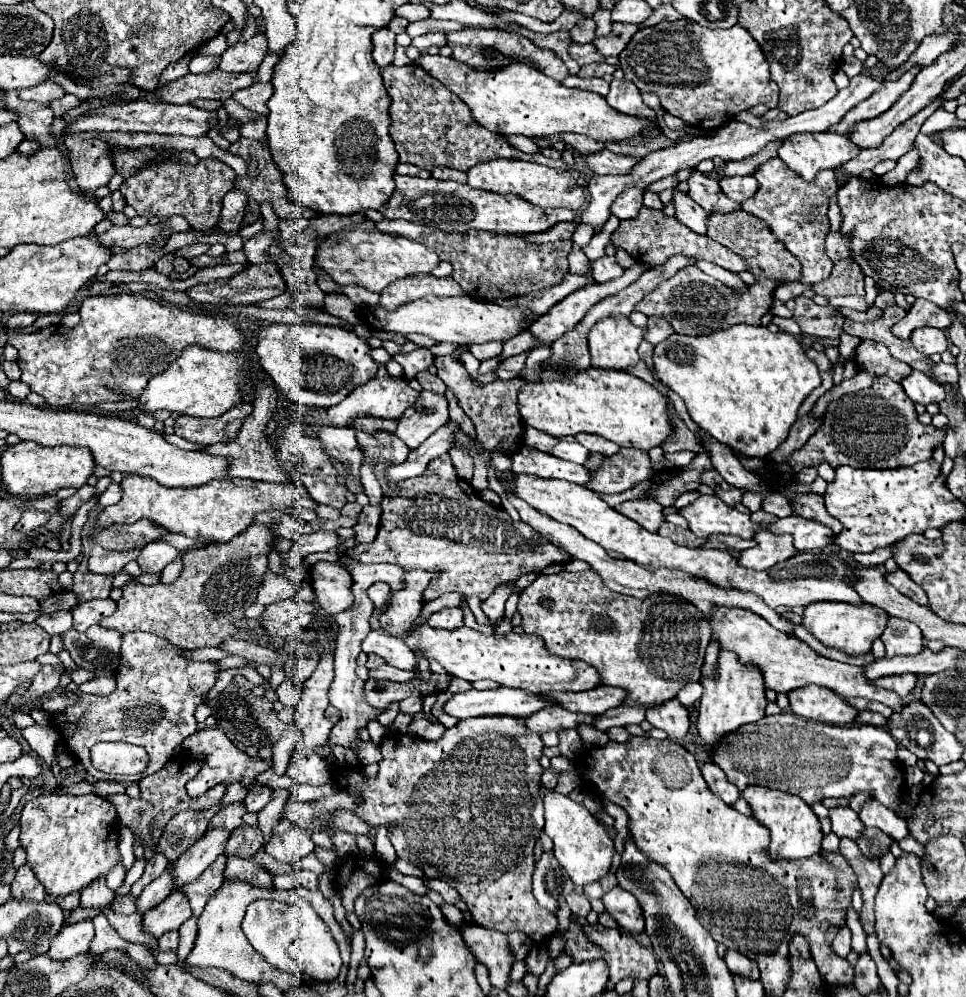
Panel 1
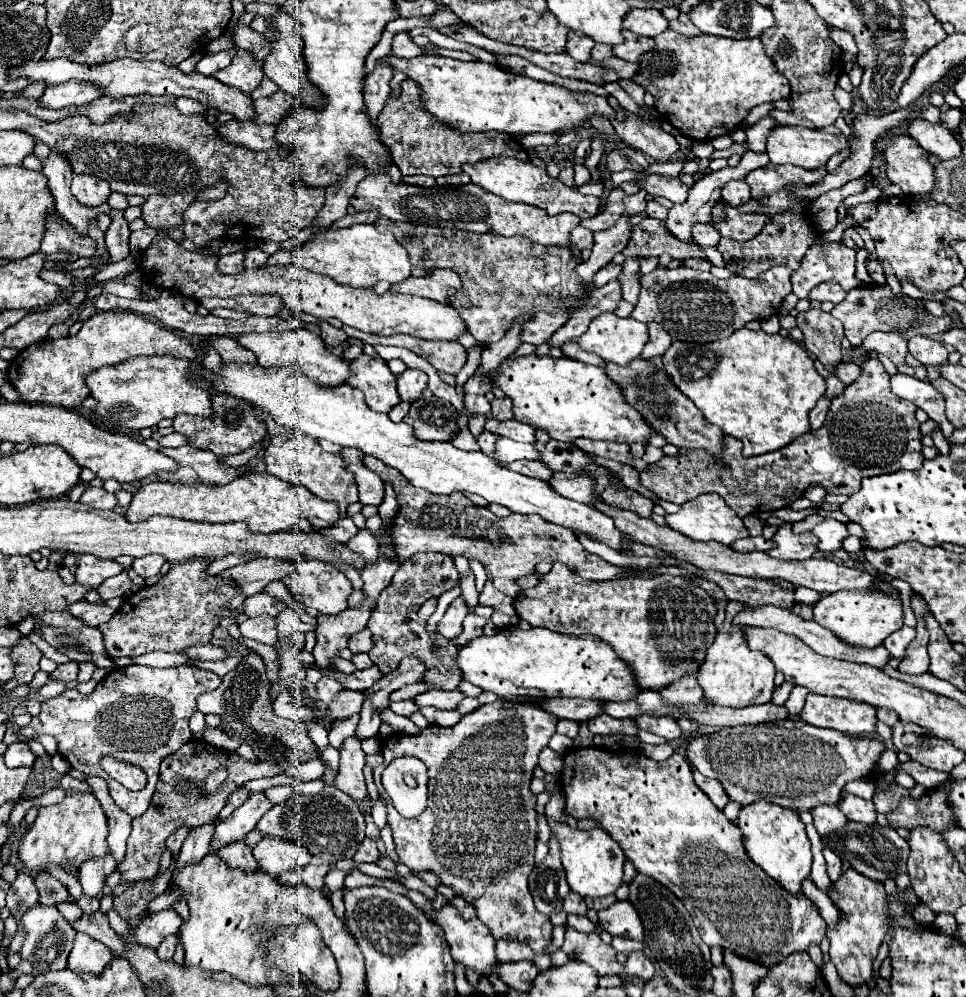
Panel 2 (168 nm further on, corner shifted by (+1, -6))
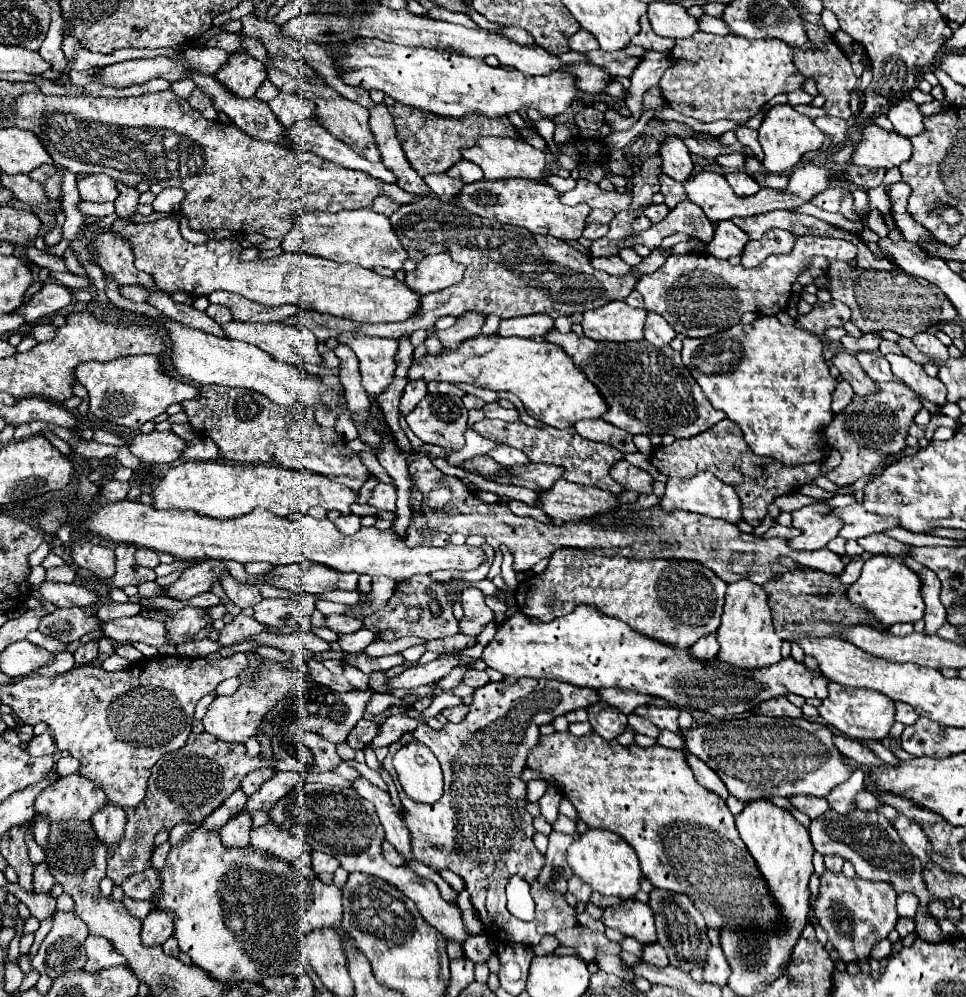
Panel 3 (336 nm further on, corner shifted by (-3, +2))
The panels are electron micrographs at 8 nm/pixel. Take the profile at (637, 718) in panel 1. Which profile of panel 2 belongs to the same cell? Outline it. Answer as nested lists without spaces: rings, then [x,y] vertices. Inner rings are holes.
[[[692,674],[690,678],[682,678],[674,684],[670,684],[668,688],[660,690],[662,694],[662,702],[666,706],[690,706],[690,704],[698,704],[702,700],[702,690],[696,682],[696,674]]]

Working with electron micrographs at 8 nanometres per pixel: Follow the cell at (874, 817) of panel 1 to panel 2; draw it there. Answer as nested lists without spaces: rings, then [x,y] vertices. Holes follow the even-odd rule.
[[[846,796],[838,806],[848,820],[864,822],[864,824],[876,824],[876,806],[872,800],[862,800],[856,796]]]

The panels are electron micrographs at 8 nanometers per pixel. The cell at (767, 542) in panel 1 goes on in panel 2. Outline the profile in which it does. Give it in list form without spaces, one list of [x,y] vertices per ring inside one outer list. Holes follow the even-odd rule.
[[[784,522],[778,532],[772,536],[776,542],[776,548],[772,548],[768,554],[772,558],[782,558],[782,560],[806,560],[816,554],[816,544],[818,538],[812,534],[792,534],[792,524]]]

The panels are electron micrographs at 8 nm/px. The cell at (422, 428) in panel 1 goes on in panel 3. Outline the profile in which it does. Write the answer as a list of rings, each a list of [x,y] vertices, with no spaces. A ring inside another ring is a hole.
[[[426,394],[414,408],[406,422],[410,430],[426,444],[438,444],[450,450],[464,446],[464,432],[468,428],[468,410],[462,398],[450,394]]]

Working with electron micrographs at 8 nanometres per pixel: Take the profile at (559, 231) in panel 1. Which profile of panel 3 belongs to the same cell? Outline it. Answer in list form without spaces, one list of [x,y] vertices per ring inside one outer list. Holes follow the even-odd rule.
[[[588,224],[588,226],[584,228],[584,238],[588,238],[588,240],[598,240],[598,238],[602,238],[606,232],[608,232],[608,226]]]

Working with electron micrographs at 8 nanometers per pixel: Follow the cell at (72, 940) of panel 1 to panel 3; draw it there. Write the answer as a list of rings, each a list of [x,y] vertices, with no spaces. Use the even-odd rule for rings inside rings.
[[[88,936],[84,946],[88,954],[88,962],[84,966],[86,972],[98,972],[104,968],[126,964],[126,960],[122,960],[122,956],[114,950],[114,946],[102,936]]]

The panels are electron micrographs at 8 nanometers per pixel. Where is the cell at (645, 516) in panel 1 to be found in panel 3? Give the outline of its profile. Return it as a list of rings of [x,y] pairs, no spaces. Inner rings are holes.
[[[618,460],[618,464],[614,464],[610,468],[610,476],[616,482],[620,482],[626,490],[636,490],[640,494],[650,494],[652,492],[654,478],[648,472],[644,472],[642,468],[636,468],[626,460]]]

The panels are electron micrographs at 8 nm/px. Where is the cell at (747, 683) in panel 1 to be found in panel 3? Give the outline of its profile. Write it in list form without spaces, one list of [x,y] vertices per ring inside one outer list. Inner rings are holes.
[[[750,580],[728,584],[722,624],[716,634],[720,642],[718,658],[730,666],[754,670],[754,668],[772,666],[782,660],[780,656],[782,640],[778,638],[772,626],[772,612],[768,606],[768,596],[760,584],[754,584]]]

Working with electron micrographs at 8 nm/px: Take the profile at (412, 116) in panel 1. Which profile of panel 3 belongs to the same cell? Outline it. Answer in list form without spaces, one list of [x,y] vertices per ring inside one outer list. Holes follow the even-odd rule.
[[[392,104],[388,112],[394,118],[396,138],[404,150],[404,156],[420,176],[426,174],[442,174],[458,160],[462,160],[460,148],[474,146],[480,136],[518,136],[514,124],[504,116],[502,120],[478,120],[478,116],[462,116],[462,120],[450,120],[448,117],[434,116],[432,112],[418,112],[418,108],[410,108],[406,104]]]

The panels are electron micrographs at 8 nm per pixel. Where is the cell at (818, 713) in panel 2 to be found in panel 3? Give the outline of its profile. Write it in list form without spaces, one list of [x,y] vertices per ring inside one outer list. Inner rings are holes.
[[[830,684],[828,686],[830,696],[822,702],[822,706],[818,708],[820,718],[840,730],[844,736],[848,738],[868,738],[868,740],[882,740],[888,736],[896,714],[896,706],[888,696],[882,696],[880,692],[874,690],[866,690],[866,688],[846,688],[840,684]]]

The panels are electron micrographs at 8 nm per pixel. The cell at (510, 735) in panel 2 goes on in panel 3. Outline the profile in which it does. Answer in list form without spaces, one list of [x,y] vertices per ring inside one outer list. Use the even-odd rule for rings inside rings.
[[[504,676],[500,682],[476,688],[470,714],[464,722],[448,722],[440,732],[420,724],[414,732],[406,733],[400,741],[389,746],[382,762],[395,779],[399,798],[406,808],[404,818],[412,832],[414,858],[436,872],[450,870],[458,874],[466,882],[470,902],[478,912],[486,934],[498,942],[534,946],[546,934],[578,926],[576,908],[570,906],[564,896],[552,894],[548,888],[534,884],[542,870],[544,856],[532,842],[532,816],[526,812],[526,784],[520,780],[520,774],[526,766],[528,752],[538,744],[538,728],[542,724],[548,724],[570,710],[588,708],[598,702],[598,692],[592,688],[578,688],[560,680]],[[412,741],[424,742],[442,764],[444,794],[434,804],[418,804],[410,800],[397,781],[392,758],[398,748]],[[512,874],[530,882],[530,892],[536,902],[536,918],[532,922],[522,922],[506,910],[504,886]]]

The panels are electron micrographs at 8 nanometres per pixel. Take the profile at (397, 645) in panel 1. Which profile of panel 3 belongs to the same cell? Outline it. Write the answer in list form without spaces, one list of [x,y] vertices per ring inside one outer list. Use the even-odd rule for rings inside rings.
[[[330,614],[326,616],[324,626],[336,634],[352,634],[362,628],[362,620],[354,616],[346,616],[346,614]]]

